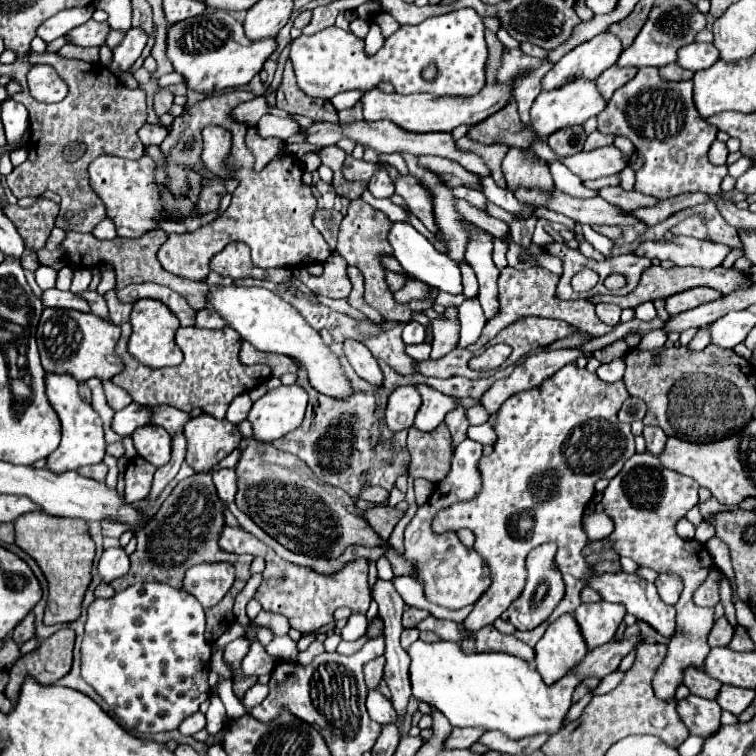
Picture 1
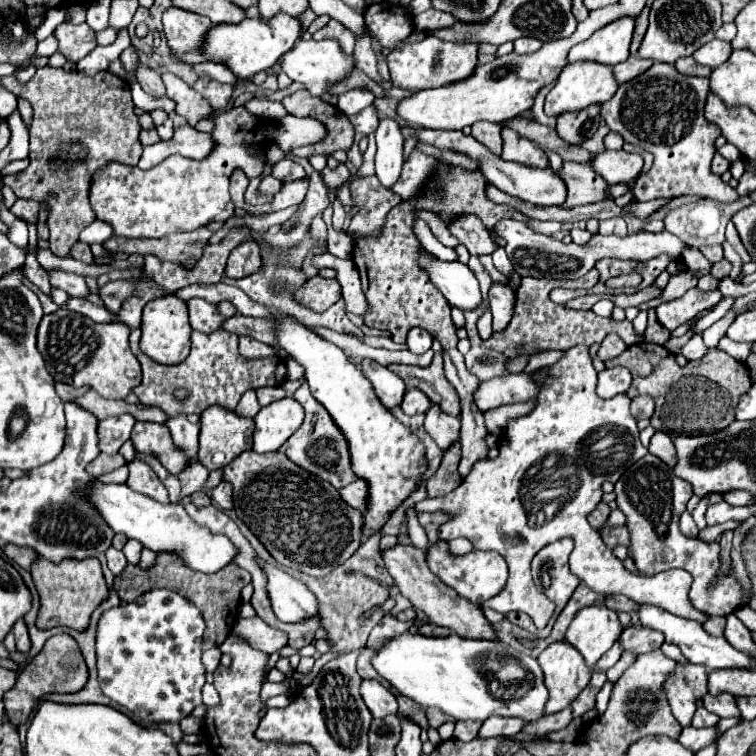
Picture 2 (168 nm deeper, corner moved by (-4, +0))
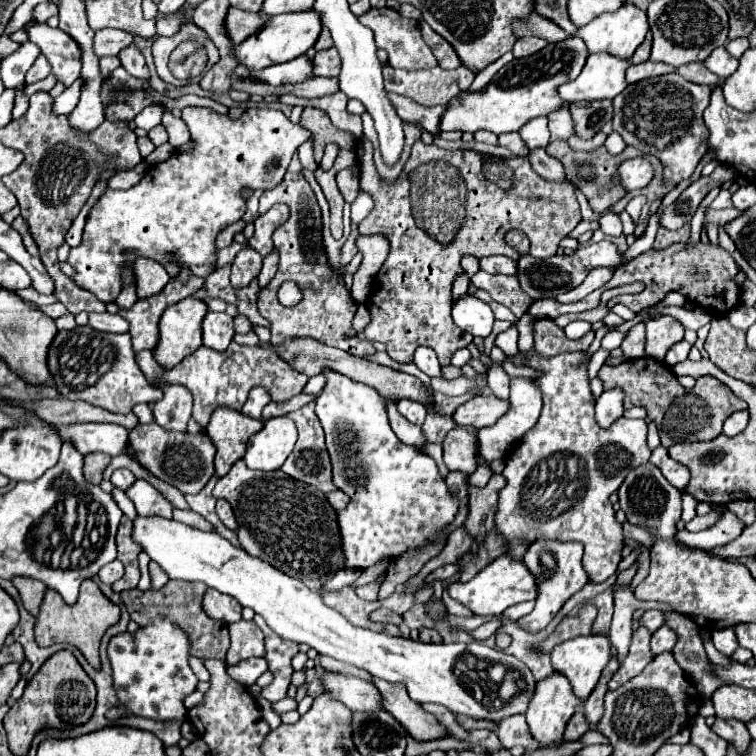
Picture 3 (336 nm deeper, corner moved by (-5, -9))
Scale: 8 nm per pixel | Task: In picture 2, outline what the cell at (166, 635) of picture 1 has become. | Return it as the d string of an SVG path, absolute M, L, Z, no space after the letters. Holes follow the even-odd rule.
M165 588L139 596L135 604L121 604L103 612L97 626L97 670L103 694L149 722L183 720L193 708L201 706L201 688L205 684L205 666L201 662L203 630L201 612L177 592Z

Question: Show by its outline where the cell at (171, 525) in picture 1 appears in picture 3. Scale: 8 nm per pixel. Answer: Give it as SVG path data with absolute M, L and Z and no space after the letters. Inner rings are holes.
M170 579L162 589L148 589L148 591L128 589L124 593L120 593L120 599L124 601L124 605L130 613L130 619L136 621L138 625L146 625L156 613L164 613L166 617L170 617L174 623L178 623L188 633L188 637L192 641L192 655L194 657L224 659L228 645L230 645L228 625L224 621L216 621L204 613L200 601L204 599L206 589L208 587L204 583L184 583L184 581Z

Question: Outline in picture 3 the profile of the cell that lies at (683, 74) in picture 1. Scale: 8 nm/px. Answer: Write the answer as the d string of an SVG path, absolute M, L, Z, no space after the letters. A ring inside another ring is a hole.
M688 63L688 65L678 67L676 71L678 71L686 81L690 81L690 83L704 83L704 85L708 85L708 87L716 87L716 85L720 83L720 79L718 79L714 73L710 73L710 71L704 67L704 63Z

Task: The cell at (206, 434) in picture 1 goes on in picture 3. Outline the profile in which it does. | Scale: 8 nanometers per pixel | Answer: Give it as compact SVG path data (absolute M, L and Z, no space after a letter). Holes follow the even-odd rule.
M218 407L212 413L210 423L206 427L206 435L212 439L216 447L214 467L218 477L224 477L230 471L230 467L244 457L248 439L260 429L262 421L250 419L234 409Z

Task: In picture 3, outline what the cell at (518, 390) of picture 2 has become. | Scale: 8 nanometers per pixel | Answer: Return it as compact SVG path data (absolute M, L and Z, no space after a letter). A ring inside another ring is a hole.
M492 393L486 395L474 395L470 401L462 403L454 411L454 421L458 425L472 425L476 429L494 425L502 415L506 415L510 409L510 401L498 399Z

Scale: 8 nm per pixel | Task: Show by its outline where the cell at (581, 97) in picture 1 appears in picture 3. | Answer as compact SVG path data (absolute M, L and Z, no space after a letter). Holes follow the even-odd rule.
M596 53L586 59L582 73L564 85L560 85L560 97L566 105L576 101L592 103L602 99L614 99L628 85L624 73L628 69L628 61L612 57L608 53Z

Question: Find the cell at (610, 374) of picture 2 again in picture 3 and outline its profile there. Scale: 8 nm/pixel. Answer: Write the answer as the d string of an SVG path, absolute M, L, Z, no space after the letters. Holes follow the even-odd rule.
M604 389L596 401L596 421L600 427L608 427L614 419L624 413L624 391L622 389Z

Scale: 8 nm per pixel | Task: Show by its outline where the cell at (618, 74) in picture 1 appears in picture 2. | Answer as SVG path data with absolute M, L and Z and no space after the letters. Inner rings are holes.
M631 56L631 58L627 58L625 62L615 64L615 66L613 66L613 72L615 72L617 82L623 84L623 82L629 82L631 78L643 74L643 72L649 70L651 66L653 66L653 60L645 60L645 58L639 58L639 56Z

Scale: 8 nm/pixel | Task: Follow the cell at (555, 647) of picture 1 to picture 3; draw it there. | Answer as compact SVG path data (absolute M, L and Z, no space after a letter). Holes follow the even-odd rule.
M550 673L548 677L544 677L544 681L538 681L536 693L528 705L526 721L528 721L530 733L540 741L542 747L548 747L550 743L560 743L568 719L576 713L580 705L584 705L584 701L580 701L580 697L572 693L570 681L562 673Z

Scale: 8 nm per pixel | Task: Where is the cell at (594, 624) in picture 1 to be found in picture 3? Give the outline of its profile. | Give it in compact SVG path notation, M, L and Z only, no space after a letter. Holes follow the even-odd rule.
M590 633L590 635L584 635L584 637L574 637L574 639L568 639L568 641L556 645L552 649L552 665L554 665L554 671L564 673L568 677L574 693L580 699L586 699L592 693L594 685L600 679L602 669L610 663L610 659L612 659L610 641L602 633Z

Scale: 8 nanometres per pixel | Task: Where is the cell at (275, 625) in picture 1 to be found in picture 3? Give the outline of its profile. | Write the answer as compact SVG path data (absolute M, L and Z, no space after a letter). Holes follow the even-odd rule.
M238 621L228 625L230 629L230 649L226 655L228 665L234 665L242 659L264 657L264 635L254 621Z

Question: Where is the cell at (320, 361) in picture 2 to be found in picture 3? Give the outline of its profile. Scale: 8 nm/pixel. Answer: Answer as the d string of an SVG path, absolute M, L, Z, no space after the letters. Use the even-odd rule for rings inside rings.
M324 369L326 385L316 395L316 415L326 433L334 483L350 495L350 505L338 511L346 567L366 569L382 557L398 557L408 547L432 541L448 525L458 501L448 493L432 457L398 441L388 423L386 403L376 389Z

